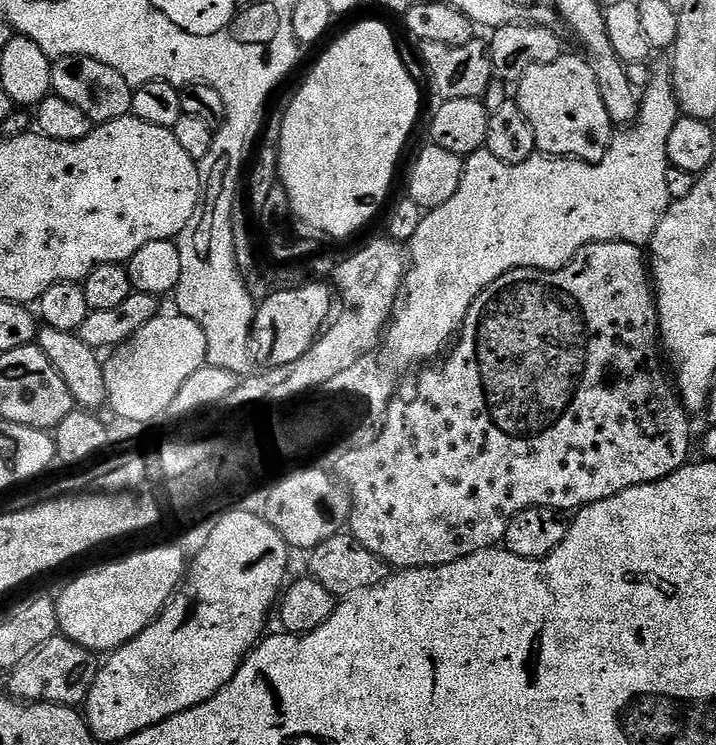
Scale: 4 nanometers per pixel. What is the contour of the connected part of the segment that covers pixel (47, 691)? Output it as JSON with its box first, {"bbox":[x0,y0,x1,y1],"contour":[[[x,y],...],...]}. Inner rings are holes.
{"bbox":[6,634,98,708],"contour":[[[57,634],[10,673],[6,680],[9,688],[7,691],[15,699],[29,704],[62,704],[66,708],[76,708],[83,705],[90,694],[90,686],[94,686],[98,668],[95,663],[92,665],[92,659],[94,656],[89,649],[82,647],[78,642],[67,640],[62,634]]]}

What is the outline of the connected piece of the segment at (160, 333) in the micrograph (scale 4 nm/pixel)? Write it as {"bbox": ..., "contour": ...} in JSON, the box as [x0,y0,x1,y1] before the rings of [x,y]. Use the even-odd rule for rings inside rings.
{"bbox":[103,314,207,426],"contour":[[[158,314],[109,356],[112,357],[105,359],[103,365],[111,415],[129,419],[136,426],[152,424],[159,416],[169,415],[171,403],[178,398],[187,379],[207,365],[206,334],[190,318]]]}

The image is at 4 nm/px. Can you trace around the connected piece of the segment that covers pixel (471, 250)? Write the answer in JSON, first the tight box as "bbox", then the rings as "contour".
{"bbox":[386,75,670,360],"contour":[[[657,75],[640,97],[638,118],[613,135],[612,144],[597,164],[587,164],[584,160],[553,158],[543,154],[531,156],[521,164],[503,164],[498,162],[498,158],[494,158],[494,154],[490,154],[486,150],[475,152],[473,156],[467,157],[464,161],[462,182],[458,182],[458,190],[454,194],[454,198],[450,198],[450,202],[446,202],[442,206],[425,211],[420,217],[418,230],[414,230],[414,238],[410,241],[410,248],[412,248],[412,254],[410,250],[410,267],[407,269],[403,281],[402,303],[395,309],[386,328],[386,344],[388,340],[389,350],[400,360],[426,360],[438,355],[440,351],[443,353],[447,340],[451,341],[463,325],[474,298],[478,298],[478,294],[482,294],[482,290],[486,290],[486,286],[490,286],[498,278],[502,278],[502,274],[513,272],[519,268],[537,268],[543,272],[557,272],[559,268],[565,268],[588,244],[597,244],[598,242],[618,242],[621,240],[627,244],[651,245],[654,230],[658,226],[658,222],[662,222],[662,218],[667,214],[670,203],[666,190],[666,170],[670,166],[668,155],[662,150],[652,152],[652,136],[663,138],[668,134],[670,127],[668,100],[670,104],[669,77]]]}

